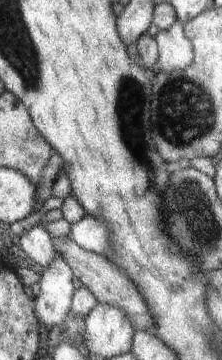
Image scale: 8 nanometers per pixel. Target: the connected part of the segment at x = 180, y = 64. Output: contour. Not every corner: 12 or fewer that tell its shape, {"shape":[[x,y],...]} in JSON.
{"shape":[[176,20],[154,38],[160,71],[193,62],[193,45]]}

